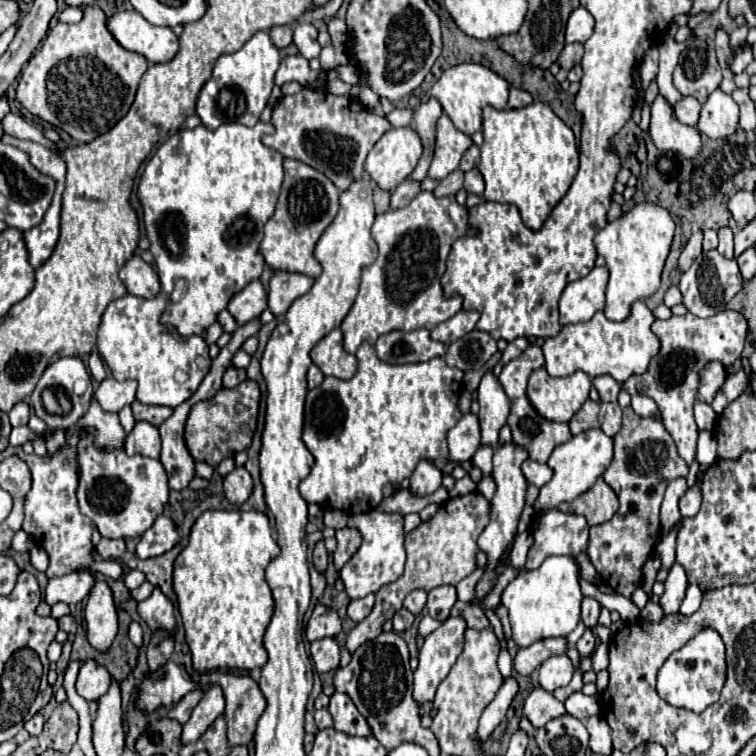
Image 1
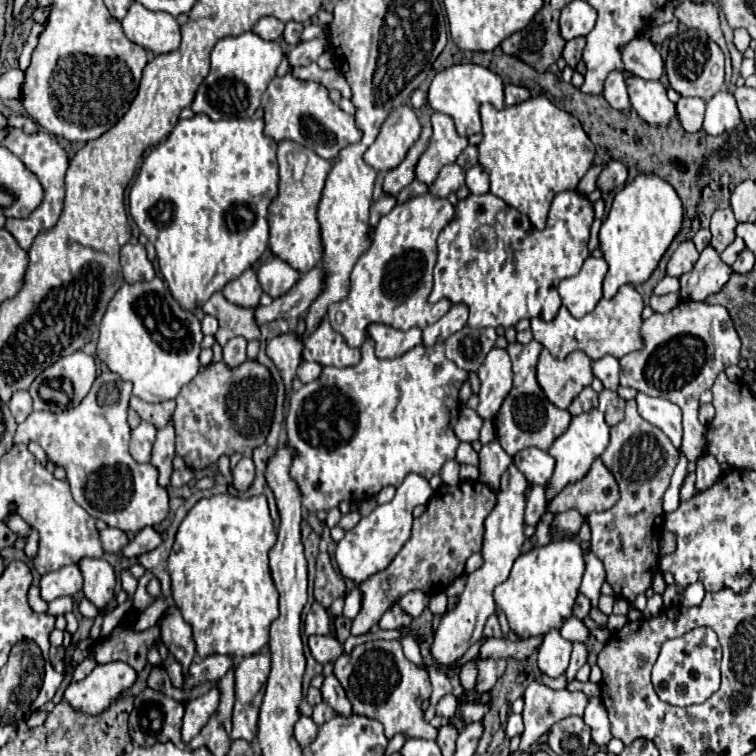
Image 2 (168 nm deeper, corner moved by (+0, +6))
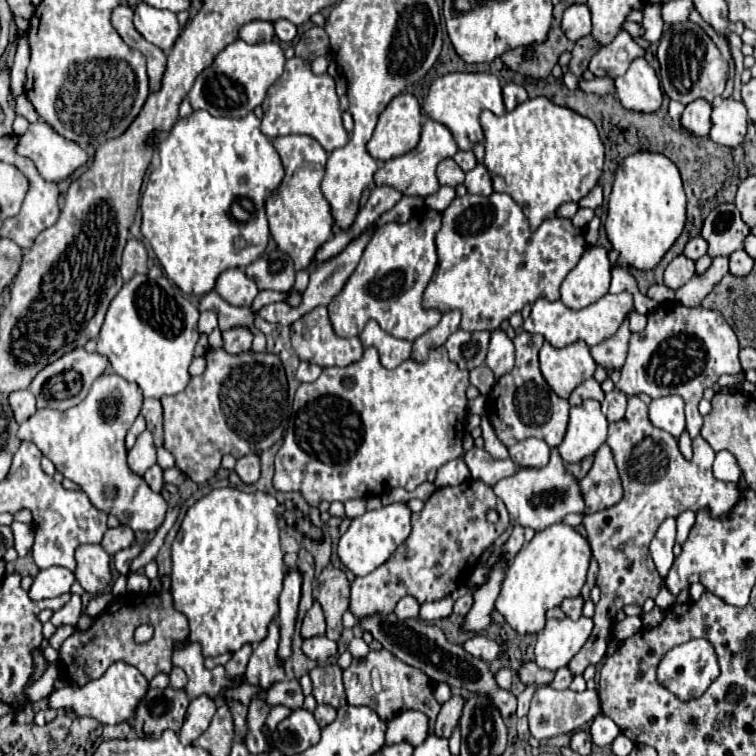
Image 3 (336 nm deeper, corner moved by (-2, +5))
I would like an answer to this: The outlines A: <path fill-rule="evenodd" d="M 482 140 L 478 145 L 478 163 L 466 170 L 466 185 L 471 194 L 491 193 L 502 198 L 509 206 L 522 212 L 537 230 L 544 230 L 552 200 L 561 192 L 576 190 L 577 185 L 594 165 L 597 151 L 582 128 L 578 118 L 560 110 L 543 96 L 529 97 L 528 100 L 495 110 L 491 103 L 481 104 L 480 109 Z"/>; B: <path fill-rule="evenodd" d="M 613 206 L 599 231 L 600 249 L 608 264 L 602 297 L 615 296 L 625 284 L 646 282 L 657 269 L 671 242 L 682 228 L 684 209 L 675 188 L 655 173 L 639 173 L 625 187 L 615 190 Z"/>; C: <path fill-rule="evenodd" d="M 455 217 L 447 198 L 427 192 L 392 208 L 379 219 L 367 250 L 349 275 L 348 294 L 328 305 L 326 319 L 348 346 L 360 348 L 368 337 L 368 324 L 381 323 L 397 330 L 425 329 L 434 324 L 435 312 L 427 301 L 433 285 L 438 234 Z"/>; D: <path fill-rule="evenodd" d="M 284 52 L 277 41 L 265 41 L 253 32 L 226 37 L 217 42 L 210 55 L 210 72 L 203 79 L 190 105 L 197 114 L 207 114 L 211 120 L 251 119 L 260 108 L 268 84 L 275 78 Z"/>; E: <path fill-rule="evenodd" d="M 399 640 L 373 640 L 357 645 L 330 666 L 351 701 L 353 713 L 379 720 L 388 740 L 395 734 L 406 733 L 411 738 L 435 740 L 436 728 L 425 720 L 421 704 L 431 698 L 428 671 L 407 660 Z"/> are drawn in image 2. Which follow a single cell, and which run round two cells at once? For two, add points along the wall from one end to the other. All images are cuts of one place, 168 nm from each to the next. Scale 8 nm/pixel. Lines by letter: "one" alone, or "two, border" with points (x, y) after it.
A: two, border (478, 162), (489, 178), (490, 190)
B: one
C: one
D: one
E: one

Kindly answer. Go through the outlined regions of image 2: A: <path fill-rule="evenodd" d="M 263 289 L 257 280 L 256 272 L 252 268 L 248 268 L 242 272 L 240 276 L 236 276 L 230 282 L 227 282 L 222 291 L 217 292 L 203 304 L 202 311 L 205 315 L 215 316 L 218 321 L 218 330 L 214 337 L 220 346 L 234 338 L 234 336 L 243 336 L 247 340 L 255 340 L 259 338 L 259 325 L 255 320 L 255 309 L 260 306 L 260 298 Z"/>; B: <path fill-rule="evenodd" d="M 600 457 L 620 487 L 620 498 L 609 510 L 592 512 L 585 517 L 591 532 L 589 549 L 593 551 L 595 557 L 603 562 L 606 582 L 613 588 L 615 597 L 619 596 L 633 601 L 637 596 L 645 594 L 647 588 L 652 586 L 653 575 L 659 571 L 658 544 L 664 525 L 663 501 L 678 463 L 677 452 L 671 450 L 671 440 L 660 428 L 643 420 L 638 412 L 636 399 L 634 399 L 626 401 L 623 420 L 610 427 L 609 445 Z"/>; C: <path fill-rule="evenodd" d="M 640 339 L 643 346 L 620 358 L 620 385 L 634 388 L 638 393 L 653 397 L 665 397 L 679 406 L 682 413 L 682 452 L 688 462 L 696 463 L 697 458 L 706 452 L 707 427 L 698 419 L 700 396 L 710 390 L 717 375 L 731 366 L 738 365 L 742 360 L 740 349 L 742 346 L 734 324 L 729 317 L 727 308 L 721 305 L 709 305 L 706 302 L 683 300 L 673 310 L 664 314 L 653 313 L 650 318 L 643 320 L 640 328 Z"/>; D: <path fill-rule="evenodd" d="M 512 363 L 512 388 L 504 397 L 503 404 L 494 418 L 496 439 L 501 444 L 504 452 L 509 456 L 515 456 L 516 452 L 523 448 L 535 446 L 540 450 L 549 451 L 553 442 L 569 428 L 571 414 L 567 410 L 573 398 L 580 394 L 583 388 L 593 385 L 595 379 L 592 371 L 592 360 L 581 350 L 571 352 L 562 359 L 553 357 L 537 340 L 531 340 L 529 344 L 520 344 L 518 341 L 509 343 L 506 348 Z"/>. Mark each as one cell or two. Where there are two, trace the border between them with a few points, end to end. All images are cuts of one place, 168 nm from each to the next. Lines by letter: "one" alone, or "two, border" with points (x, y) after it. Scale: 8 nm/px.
A: two, border (222, 291), (222, 294), (232, 303), (242, 307), (255, 308)
B: one
C: one
D: two, border (544, 347), (537, 359), (535, 377), (546, 397), (558, 407), (566, 409)

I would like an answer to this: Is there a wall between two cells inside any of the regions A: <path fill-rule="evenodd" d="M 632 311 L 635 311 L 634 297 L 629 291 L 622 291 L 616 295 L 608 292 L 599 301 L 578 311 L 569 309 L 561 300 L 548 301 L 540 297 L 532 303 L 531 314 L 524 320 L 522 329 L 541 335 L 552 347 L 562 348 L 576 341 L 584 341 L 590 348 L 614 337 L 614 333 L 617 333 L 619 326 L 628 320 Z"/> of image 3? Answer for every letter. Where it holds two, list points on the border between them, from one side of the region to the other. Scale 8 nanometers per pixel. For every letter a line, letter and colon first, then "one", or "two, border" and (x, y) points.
A: one

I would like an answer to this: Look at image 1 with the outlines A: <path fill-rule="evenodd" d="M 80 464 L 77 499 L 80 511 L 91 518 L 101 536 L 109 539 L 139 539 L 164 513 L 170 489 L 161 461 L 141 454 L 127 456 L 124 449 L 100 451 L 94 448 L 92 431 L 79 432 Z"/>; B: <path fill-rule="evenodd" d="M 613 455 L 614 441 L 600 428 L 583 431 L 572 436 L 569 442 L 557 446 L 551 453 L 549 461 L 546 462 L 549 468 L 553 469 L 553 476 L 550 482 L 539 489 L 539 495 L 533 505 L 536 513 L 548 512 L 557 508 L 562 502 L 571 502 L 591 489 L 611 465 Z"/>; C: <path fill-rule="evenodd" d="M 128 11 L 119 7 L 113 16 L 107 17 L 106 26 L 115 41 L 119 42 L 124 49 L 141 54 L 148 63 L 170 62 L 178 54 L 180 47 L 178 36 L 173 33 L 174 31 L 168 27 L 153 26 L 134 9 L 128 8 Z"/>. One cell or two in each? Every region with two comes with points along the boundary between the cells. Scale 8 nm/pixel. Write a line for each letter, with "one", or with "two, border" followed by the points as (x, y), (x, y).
A: one
B: one
C: one

